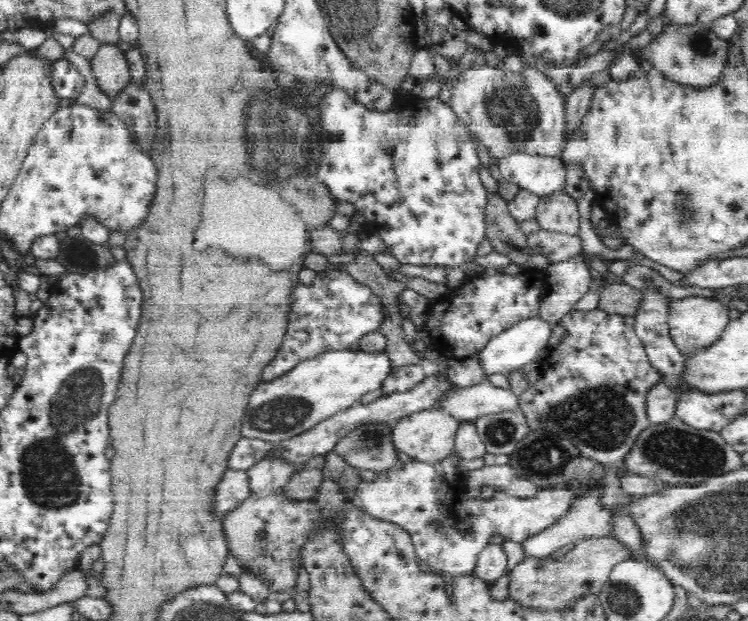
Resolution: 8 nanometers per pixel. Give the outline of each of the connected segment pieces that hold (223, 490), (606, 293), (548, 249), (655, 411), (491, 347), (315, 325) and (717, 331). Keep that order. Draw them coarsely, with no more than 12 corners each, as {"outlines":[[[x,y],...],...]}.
{"outlines":[[[229,468],[216,490],[222,522],[251,496],[245,470]],[[611,279],[597,308],[634,317],[642,291]],[[539,229],[527,236],[528,248],[557,263],[583,249],[579,233]],[[665,383],[649,390],[645,407],[652,426],[675,417],[677,393]],[[524,319],[477,354],[484,374],[539,361],[556,324]],[[342,269],[292,289],[269,382],[324,352],[359,351],[382,299]],[[718,299],[669,304],[673,343],[691,362],[718,342],[731,321]]]}

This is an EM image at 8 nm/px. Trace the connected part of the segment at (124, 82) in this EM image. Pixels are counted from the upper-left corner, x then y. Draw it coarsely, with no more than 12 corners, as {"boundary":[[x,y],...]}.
{"boundary":[[101,43],[89,61],[104,93],[132,82],[126,52]]}

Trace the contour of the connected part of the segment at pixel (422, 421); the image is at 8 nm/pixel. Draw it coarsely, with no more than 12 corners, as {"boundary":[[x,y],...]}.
{"boundary":[[435,407],[395,422],[394,446],[417,462],[455,453],[458,420]]}

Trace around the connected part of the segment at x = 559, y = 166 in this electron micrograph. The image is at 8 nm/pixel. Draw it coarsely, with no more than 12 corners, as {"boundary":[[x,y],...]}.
{"boundary":[[518,154],[498,161],[503,180],[539,196],[563,192],[560,158]]}

